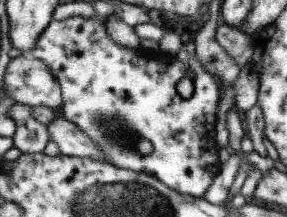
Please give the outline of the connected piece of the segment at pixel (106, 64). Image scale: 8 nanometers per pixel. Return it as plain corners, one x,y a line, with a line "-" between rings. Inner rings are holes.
73,16
65,20
52,20
31,56
51,67
63,90
60,113
77,124
103,150
106,162
121,169
151,174
174,190
193,197
203,197
211,188
223,164
220,163
216,130
208,128
216,128
216,112
220,108
224,87
204,70
195,55
183,60
176,55
162,53
162,50
138,53
112,41
112,36
106,34
104,18
-
188,72
193,73
194,91
190,97
182,98
178,95
178,82
186,78

